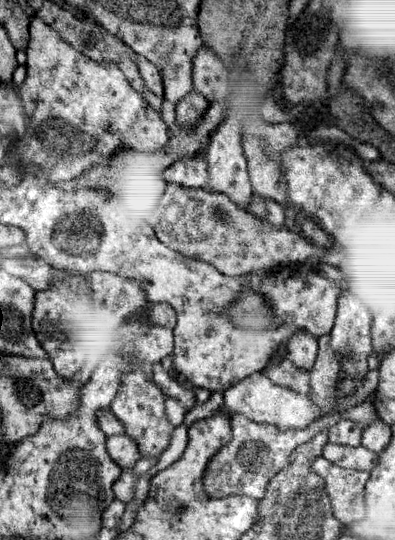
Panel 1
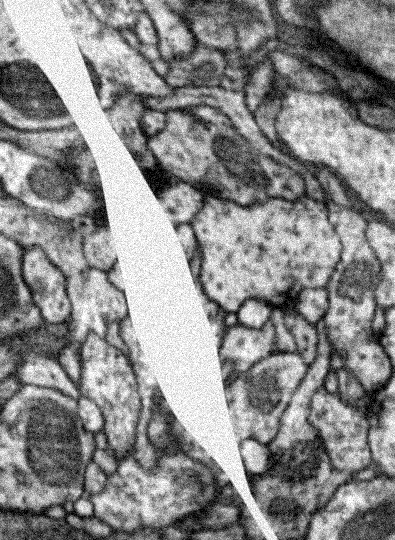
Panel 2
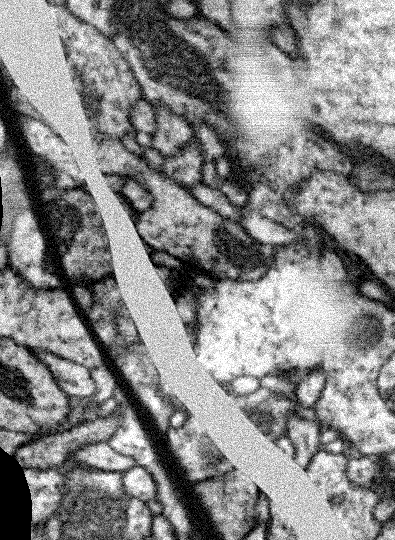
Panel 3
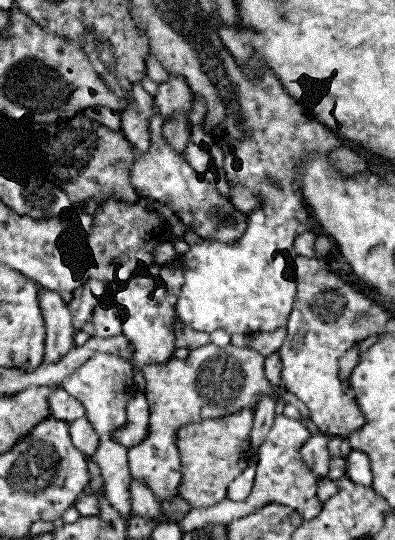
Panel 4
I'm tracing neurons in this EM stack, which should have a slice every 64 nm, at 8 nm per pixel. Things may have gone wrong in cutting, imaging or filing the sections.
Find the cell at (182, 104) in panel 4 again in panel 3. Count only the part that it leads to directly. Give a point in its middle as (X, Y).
(174, 135)

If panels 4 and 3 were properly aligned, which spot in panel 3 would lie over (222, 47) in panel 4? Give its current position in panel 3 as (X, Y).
(227, 83)

